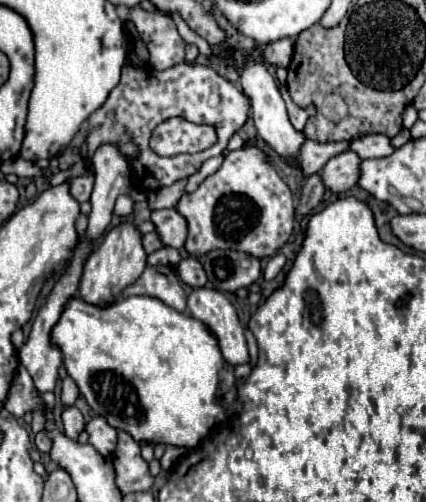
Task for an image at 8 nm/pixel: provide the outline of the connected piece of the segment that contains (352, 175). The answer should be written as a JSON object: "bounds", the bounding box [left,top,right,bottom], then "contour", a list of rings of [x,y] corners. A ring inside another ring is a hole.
{"bounds":[320,150,362,194],"contour":[[[346,150],[332,158],[320,172],[324,176],[326,188],[330,188],[334,194],[340,194],[356,186],[360,178],[360,162],[362,158],[354,150]]]}

